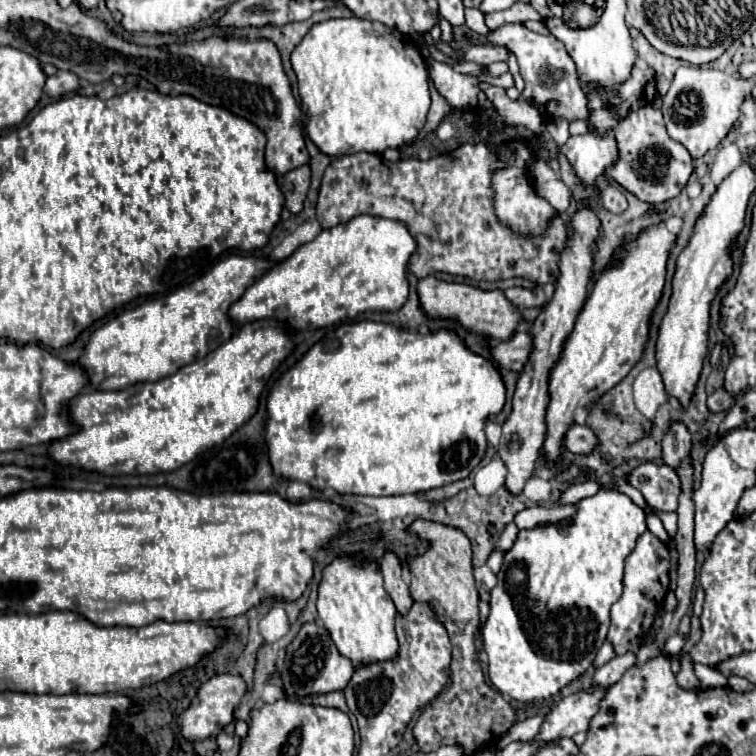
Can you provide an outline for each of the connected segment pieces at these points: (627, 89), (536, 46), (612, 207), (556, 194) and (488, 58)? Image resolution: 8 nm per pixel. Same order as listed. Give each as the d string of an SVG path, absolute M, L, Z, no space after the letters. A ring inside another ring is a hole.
M635 66L631 72L631 78L617 86L617 96L621 98L619 104L607 104L607 108L615 110L615 116L627 116L629 112L651 104L655 100L657 88L655 88L655 70L645 66Z
M505 24L489 32L487 40L493 44L507 44L507 48L515 52L521 78L525 80L525 90L517 98L519 102L523 100L535 106L545 120L555 120L555 118L565 118L567 122L589 120L591 116L589 98L575 68L575 62L571 60L571 56L565 52L565 46L555 36L535 34L521 24Z
M605 186L599 192L599 200L603 204L603 208L607 208L613 214L621 214L627 208L627 200L625 196L615 188L615 186Z
M537 158L531 166L531 174L535 178L537 192L549 200L549 204L561 214L571 204L571 190L559 180L559 176L549 168L549 164Z
M471 46L465 56L461 58L455 58L457 62L475 62L475 64L483 64L483 66L489 66L493 62L499 62L499 60L507 60L507 50L505 48L499 48L499 46Z

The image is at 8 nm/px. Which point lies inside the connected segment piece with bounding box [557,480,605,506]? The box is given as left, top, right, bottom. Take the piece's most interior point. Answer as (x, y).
(575, 492)

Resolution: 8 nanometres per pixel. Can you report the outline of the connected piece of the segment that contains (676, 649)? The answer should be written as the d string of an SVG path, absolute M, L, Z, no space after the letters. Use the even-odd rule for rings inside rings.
M675 634L675 636L671 636L669 640L665 640L663 654L665 654L665 656L675 656L675 654L679 654L679 652L681 652L683 644L685 644L685 640L683 640L679 634Z

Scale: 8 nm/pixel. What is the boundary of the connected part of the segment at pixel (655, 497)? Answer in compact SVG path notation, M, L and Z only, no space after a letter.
M645 462L637 466L629 482L645 496L647 504L651 504L659 512L675 512L677 510L677 496L681 492L677 474L673 468L665 464L655 464L655 462Z

